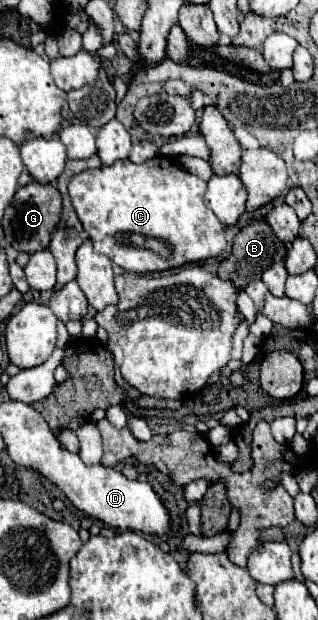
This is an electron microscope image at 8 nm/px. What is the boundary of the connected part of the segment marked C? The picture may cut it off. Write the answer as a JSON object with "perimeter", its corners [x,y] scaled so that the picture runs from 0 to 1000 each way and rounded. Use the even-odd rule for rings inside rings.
{"perimeter":[[[487,252],[450,265],[425,265],[412,258],[374,258],[349,268],[318,268],[299,274],[267,274],[242,284],[230,284],[217,297],[217,316],[230,326],[230,335],[292,387],[299,406],[343,413],[362,426],[374,426],[393,439],[456,442],[456,439],[506,439],[531,432],[557,432],[594,423],[626,423],[645,416],[689,413],[708,403],[708,381],[701,381],[701,361],[682,355],[682,348],[645,332],[638,313],[645,313],[651,294],[607,284],[601,277],[563,271],[544,265],[544,258],[519,252]],[[462,384],[506,387],[531,400],[531,410],[481,406],[469,400]]]}

